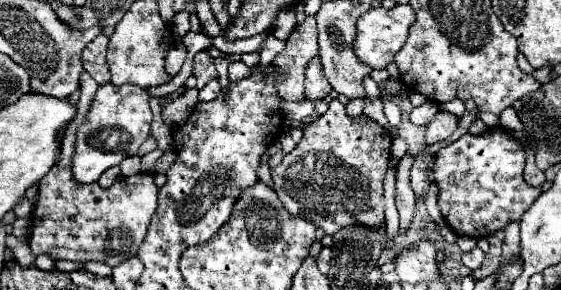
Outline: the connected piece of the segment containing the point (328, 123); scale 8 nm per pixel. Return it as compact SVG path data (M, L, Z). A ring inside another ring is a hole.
M339 99L329 103L329 111L309 123L303 131L303 139L297 147L283 157L283 161L271 169L273 189L279 195L281 203L295 217L311 221L315 227L323 229L327 235L337 233L349 225L363 225L369 229L381 229L385 225L385 205L383 205L383 179L389 169L389 151L391 151L391 133L381 127L377 121L361 115L357 119L345 113L345 107Z

